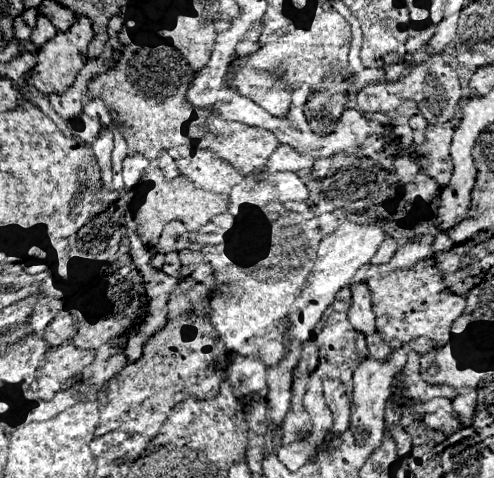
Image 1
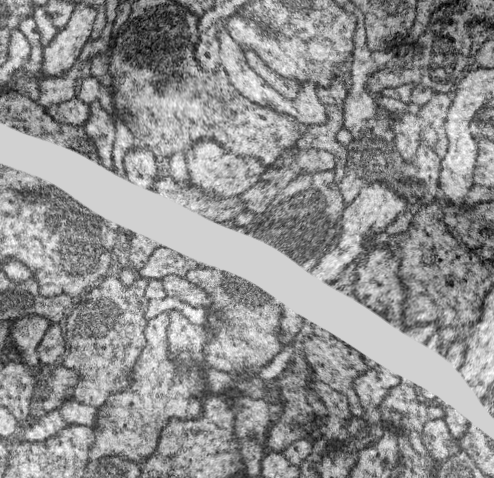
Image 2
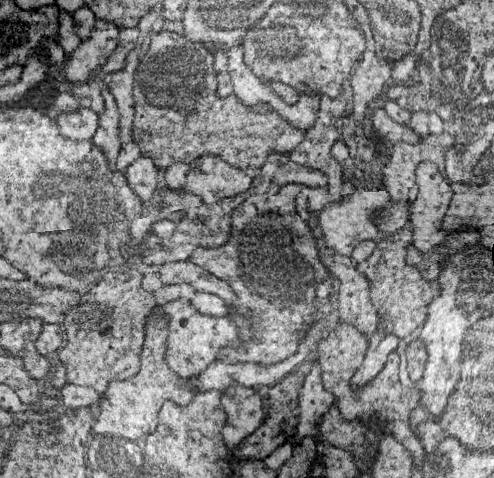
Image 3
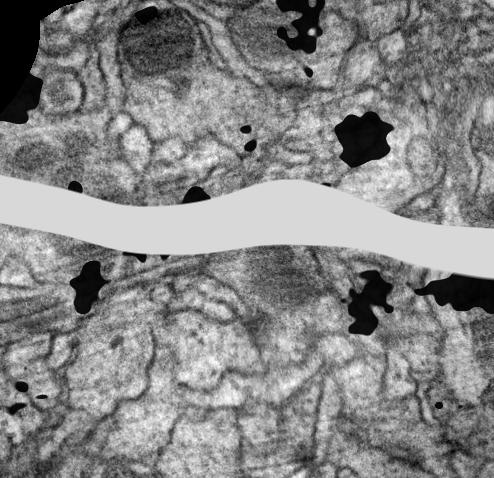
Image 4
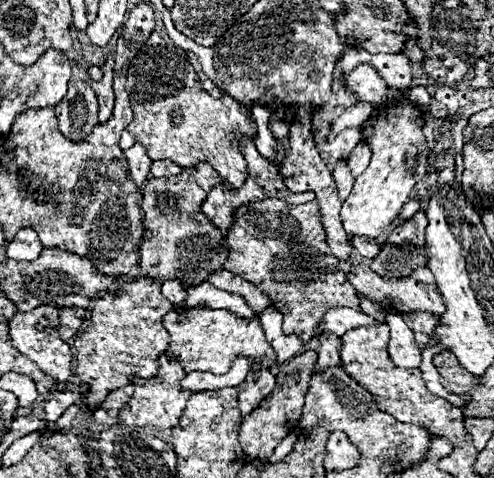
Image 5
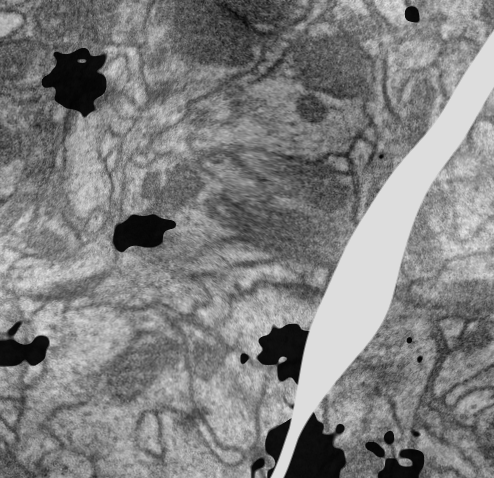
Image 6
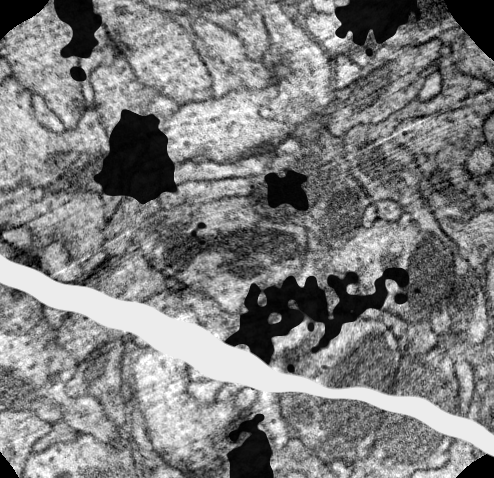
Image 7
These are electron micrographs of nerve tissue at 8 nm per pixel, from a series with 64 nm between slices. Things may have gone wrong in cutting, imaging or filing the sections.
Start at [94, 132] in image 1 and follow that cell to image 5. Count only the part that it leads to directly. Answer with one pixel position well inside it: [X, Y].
[78, 114]

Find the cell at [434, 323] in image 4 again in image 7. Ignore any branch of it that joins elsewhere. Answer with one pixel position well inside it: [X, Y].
[111, 286]

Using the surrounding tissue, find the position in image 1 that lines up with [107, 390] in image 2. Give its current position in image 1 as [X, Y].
[116, 367]

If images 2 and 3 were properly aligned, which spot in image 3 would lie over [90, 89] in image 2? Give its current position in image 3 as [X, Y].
[103, 109]

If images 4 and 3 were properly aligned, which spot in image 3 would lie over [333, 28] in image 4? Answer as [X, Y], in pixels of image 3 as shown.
[340, 35]

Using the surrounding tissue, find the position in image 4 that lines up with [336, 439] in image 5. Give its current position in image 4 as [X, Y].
[344, 476]

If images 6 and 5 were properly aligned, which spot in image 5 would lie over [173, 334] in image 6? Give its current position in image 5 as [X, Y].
[318, 363]

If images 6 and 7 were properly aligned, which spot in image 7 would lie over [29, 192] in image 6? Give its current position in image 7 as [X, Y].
[101, 426]

